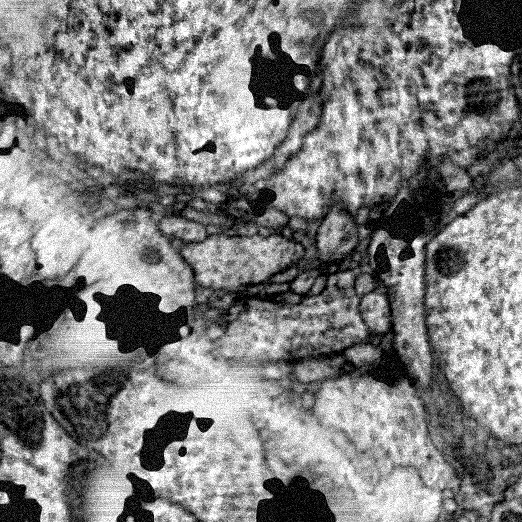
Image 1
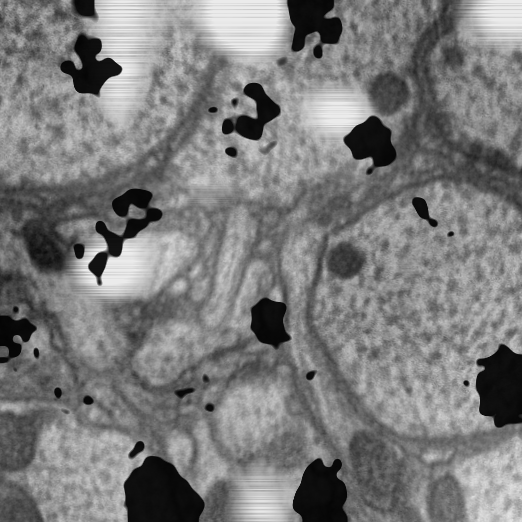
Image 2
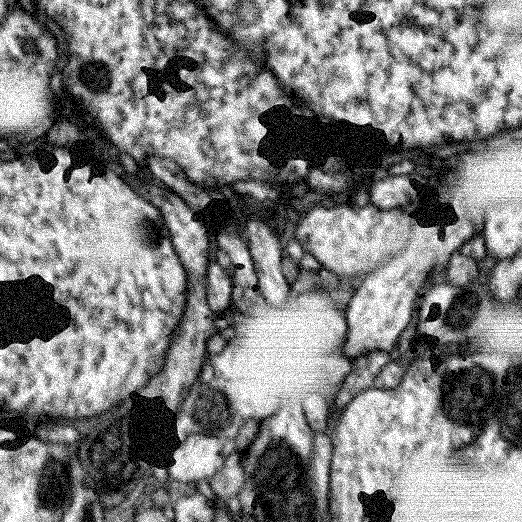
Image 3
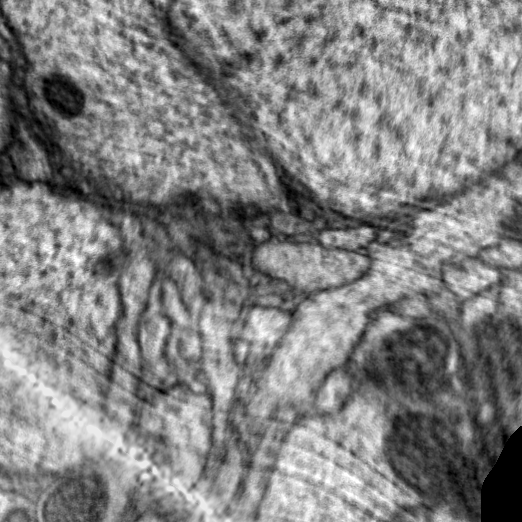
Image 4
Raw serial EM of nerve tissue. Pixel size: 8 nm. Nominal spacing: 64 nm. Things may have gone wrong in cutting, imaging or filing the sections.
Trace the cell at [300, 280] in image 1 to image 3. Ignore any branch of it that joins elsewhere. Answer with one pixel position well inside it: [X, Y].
[289, 268]

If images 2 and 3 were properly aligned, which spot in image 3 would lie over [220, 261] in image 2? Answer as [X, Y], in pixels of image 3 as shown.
[273, 239]

